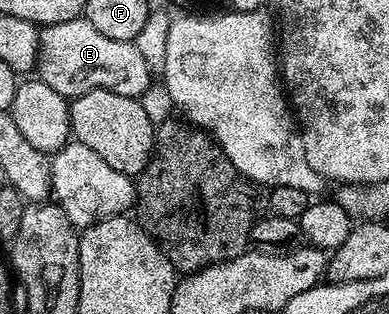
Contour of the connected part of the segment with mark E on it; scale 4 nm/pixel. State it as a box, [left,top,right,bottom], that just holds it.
[36,16,152,99]

